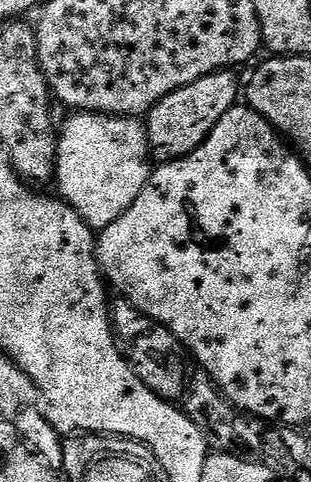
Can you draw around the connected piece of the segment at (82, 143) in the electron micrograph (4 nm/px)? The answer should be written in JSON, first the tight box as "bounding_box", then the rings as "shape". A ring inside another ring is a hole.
{"bounding_box":[56,111,149,231],"shape":[[[84,111],[74,112],[72,116],[59,129],[56,192],[89,224],[90,229],[100,231],[115,223],[115,219],[119,219],[119,215],[139,199],[139,191],[143,191],[149,182],[149,136],[136,116],[118,117]]]}

